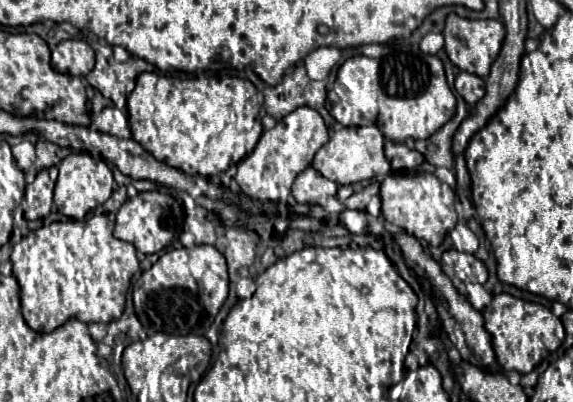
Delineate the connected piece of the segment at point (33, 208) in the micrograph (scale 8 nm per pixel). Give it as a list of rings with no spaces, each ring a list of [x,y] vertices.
[[[42,169],[34,183],[26,185],[26,193],[24,193],[24,217],[30,221],[36,219],[44,219],[50,213],[52,207],[52,193],[54,193],[54,181],[48,177],[48,171]]]

